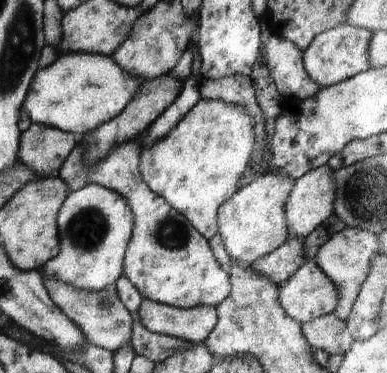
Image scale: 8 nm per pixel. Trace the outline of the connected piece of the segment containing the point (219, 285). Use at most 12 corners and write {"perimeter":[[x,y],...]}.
{"perimeter":[[81,137],[60,169],[135,214],[124,275],[141,297],[217,307],[231,275],[209,240],[140,174],[143,146],[99,164]]}

